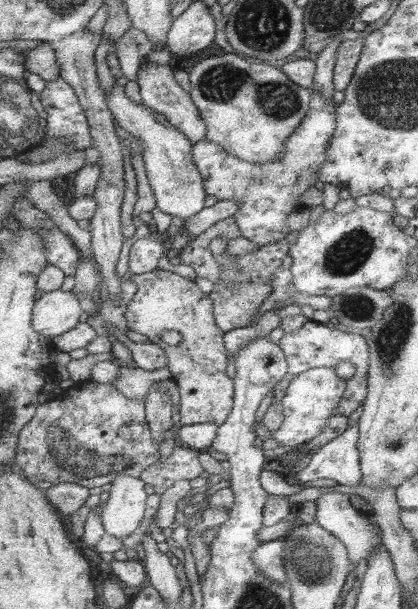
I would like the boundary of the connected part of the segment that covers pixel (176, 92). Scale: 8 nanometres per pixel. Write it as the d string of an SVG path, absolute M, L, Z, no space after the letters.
M146 57L141 61L140 72L138 72L137 82L140 88L142 101L148 106L155 109L158 113L162 113L178 130L182 130L184 134L197 143L207 138L208 123L204 121L202 113L198 105L191 97L191 93L186 91L182 85L176 80L174 68L168 65L158 65L148 60Z

